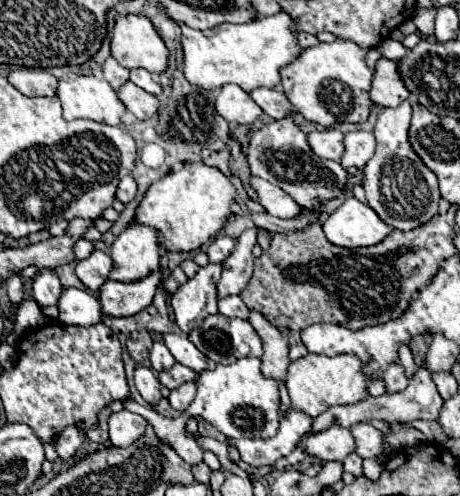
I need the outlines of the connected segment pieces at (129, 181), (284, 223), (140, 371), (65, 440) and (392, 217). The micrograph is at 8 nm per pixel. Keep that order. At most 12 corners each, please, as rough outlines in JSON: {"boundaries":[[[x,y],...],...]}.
{"boundaries":[[[124,176],[118,184],[116,198],[124,204],[134,200],[136,182]],[[252,212],[254,226],[276,232],[294,232],[326,216],[304,214],[298,220],[282,220]],[[138,364],[134,382],[150,406],[158,404],[160,382],[150,368]],[[76,426],[60,432],[56,450],[62,460],[70,460],[84,444]],[[412,104],[382,108],[368,206],[412,230],[438,214],[436,176],[408,142]]]}

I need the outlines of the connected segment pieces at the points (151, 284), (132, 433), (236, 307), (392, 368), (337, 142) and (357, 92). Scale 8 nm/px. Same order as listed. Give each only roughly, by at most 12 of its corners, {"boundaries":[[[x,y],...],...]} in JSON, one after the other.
{"boundaries":[[[160,272],[100,286],[104,316],[134,316],[148,308]],[[128,410],[110,414],[110,442],[128,448],[146,420]],[[240,296],[218,300],[218,312],[228,318],[248,318]],[[400,362],[390,364],[384,372],[388,392],[408,386],[406,370]],[[338,128],[312,130],[308,144],[320,158],[340,160],[344,150]],[[350,40],[304,48],[280,70],[320,126],[366,122],[372,70]]]}

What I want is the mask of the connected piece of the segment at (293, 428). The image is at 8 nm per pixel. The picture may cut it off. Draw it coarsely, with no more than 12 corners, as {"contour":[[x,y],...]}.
{"contour":[[296,408],[280,414],[274,438],[228,440],[250,466],[288,456],[312,418]]}

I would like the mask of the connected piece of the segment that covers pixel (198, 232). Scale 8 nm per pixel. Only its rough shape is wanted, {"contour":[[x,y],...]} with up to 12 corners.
{"contour":[[184,164],[148,188],[134,222],[192,252],[224,226],[234,186]]}

